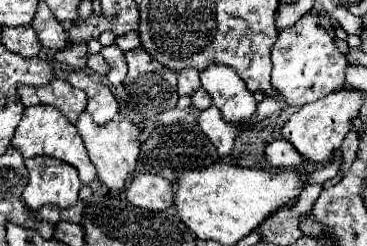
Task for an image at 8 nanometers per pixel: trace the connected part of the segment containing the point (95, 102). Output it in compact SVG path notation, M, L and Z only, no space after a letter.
M73 71L67 77L67 81L73 87L79 87L87 93L87 99L89 99L87 111L93 115L95 123L105 125L119 113L119 103L107 85L97 83L93 77L89 77L87 73L79 73L79 71Z

